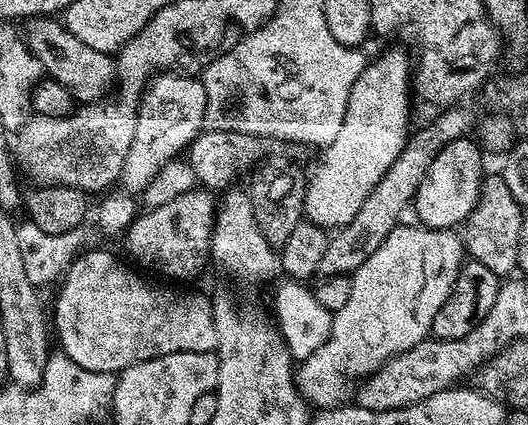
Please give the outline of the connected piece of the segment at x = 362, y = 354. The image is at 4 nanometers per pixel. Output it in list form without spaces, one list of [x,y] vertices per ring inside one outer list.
[[[420,224],[405,225],[397,225],[391,236],[387,236],[387,240],[383,240],[383,244],[379,244],[379,248],[375,248],[375,252],[371,252],[371,256],[367,256],[367,260],[363,260],[363,264],[352,274],[351,296],[347,304],[333,314],[326,343],[296,367],[297,392],[310,407],[342,405],[346,401],[345,389],[349,385],[352,387],[360,383],[395,355],[415,348],[415,344],[430,337],[435,312],[443,308],[443,300],[447,300],[466,261],[465,244],[462,235],[453,230],[429,230]]]

